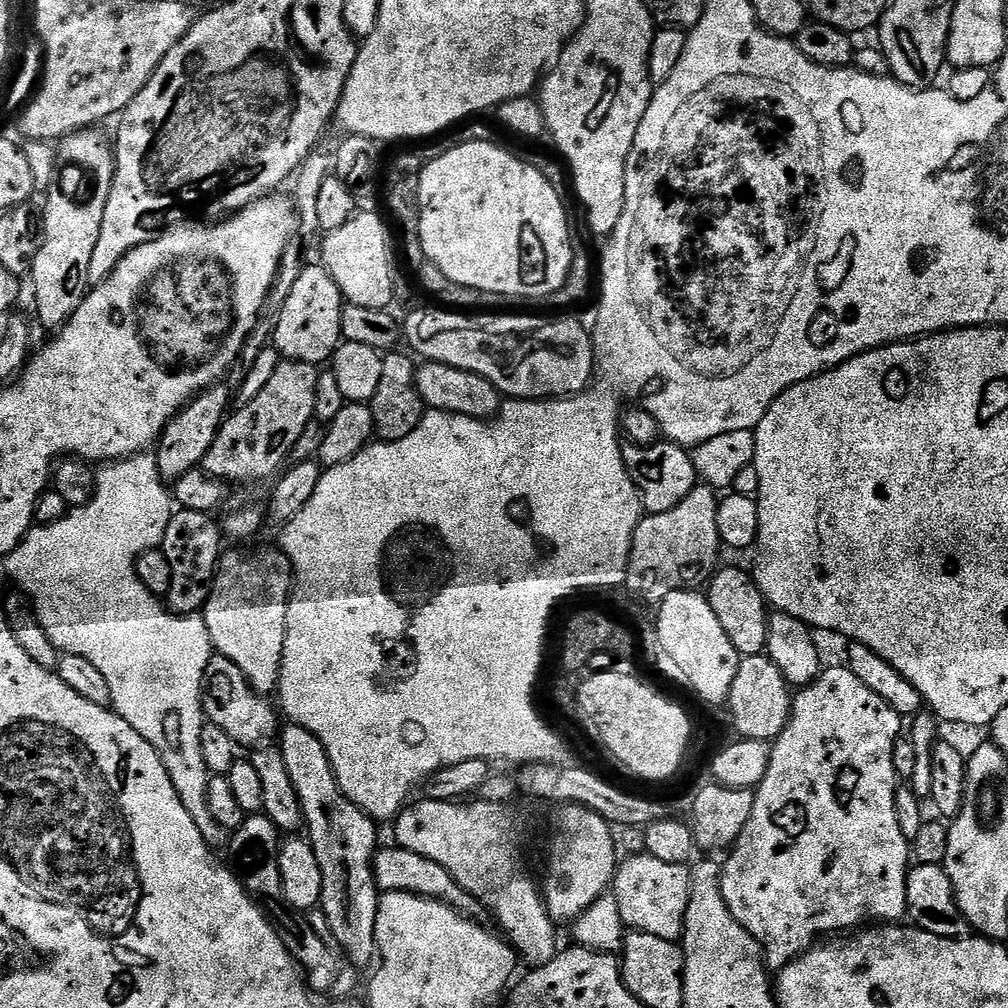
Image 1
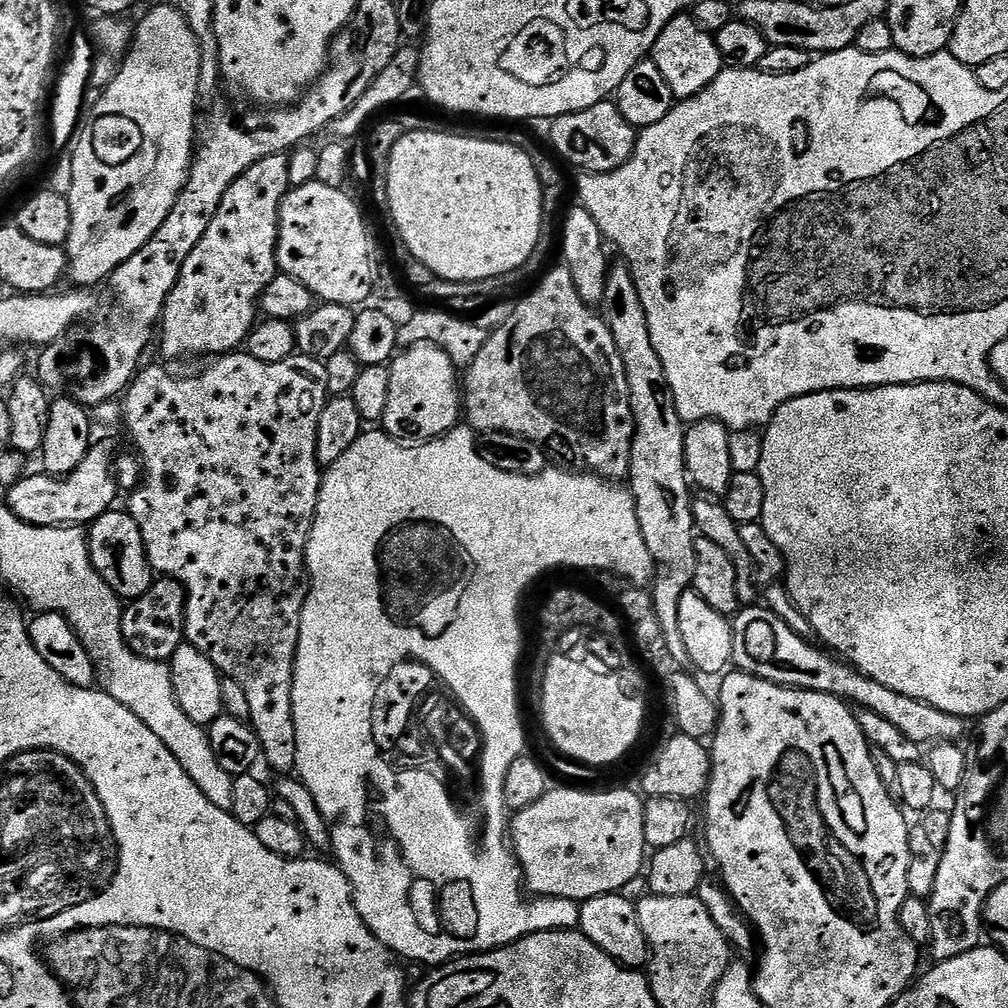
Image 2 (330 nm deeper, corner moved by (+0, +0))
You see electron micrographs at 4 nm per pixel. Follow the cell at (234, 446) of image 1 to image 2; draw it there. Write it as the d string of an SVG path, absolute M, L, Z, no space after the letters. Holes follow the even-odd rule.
M237 350L211 361L209 368L201 370L197 376L171 376L163 363L141 367L132 383L123 393L122 420L128 427L135 455L144 463L144 482L139 484L127 497L126 511L138 522L142 530L142 542L146 546L148 564L153 573L161 577L177 580L186 593L184 602L184 635L187 643L193 644L219 670L221 677L238 682L239 688L250 701L250 714L247 723L251 724L260 743L263 763L269 764L276 774L292 774L296 771L298 758L298 730L294 730L294 698L292 683L296 669L296 651L300 637L302 610L308 597L308 570L306 557L308 539L312 533L312 523L316 521L316 507L320 497L322 466L316 457L318 442L318 418L329 400L326 386L324 361L309 356L294 354L282 362L258 362L258 358L248 355L247 351Z

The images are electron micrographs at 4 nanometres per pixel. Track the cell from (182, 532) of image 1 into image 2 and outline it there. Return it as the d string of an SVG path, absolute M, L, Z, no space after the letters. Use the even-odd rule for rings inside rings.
M153 579L150 590L131 601L123 609L120 621L126 646L134 654L147 660L171 661L174 650L185 643L184 602L186 593L177 580Z

